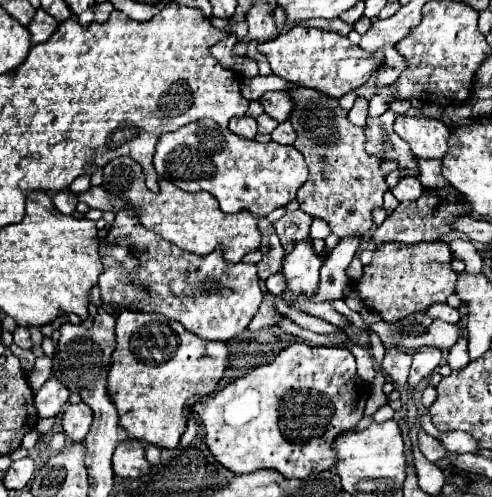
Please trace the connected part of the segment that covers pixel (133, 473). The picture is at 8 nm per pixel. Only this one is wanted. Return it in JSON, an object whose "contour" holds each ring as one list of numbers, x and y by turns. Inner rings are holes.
{"contour":[[138,440,120,442,112,456,112,468,120,478,140,478,148,474,152,466,146,460,146,446]]}

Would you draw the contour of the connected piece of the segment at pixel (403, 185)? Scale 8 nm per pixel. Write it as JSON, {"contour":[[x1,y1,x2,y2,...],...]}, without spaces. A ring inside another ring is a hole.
{"contour":[[404,176,392,188,392,194,398,198,398,202,412,202,412,200,416,200,416,196,420,196,420,192,424,192,424,186,420,184,420,180,416,176]]}

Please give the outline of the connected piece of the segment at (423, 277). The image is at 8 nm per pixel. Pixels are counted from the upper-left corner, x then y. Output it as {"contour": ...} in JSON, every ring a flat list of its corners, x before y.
{"contour":[[418,242,418,244,380,244,370,264,364,266,362,278,352,282,364,306,378,312,382,320,396,322,408,314,424,312,436,302,446,302,456,292,458,274,450,268,452,252,446,242]]}

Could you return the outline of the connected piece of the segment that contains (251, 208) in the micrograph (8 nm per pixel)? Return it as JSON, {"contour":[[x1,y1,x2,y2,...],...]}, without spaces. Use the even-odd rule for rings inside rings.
{"contour":[[198,120,176,132,162,134,156,144,154,166,160,178,176,184,182,190,210,192,220,202,220,208,224,212,248,210,256,218,268,216,272,210,286,206,290,200,294,200,300,184,304,184,304,180,308,178,308,166,304,162,304,156,300,156,294,146,280,146,276,142,260,144,256,140,246,140,242,136,232,134,230,130,220,128,214,120]]}

